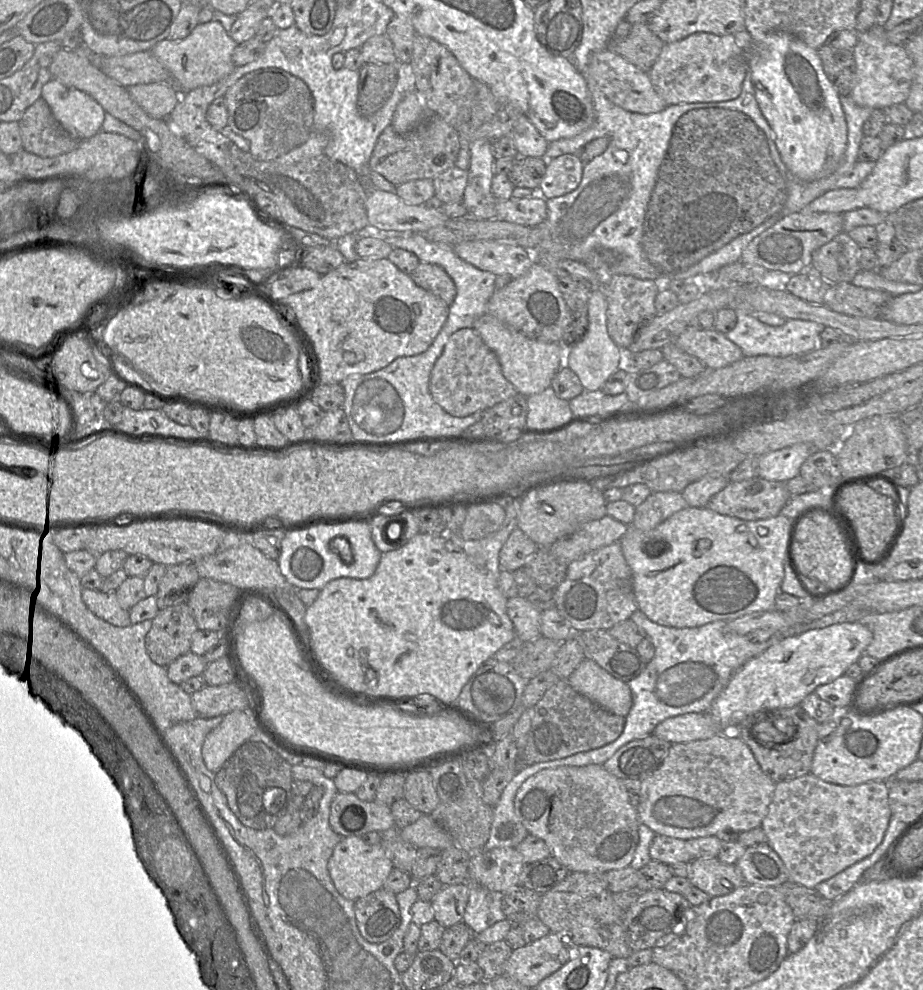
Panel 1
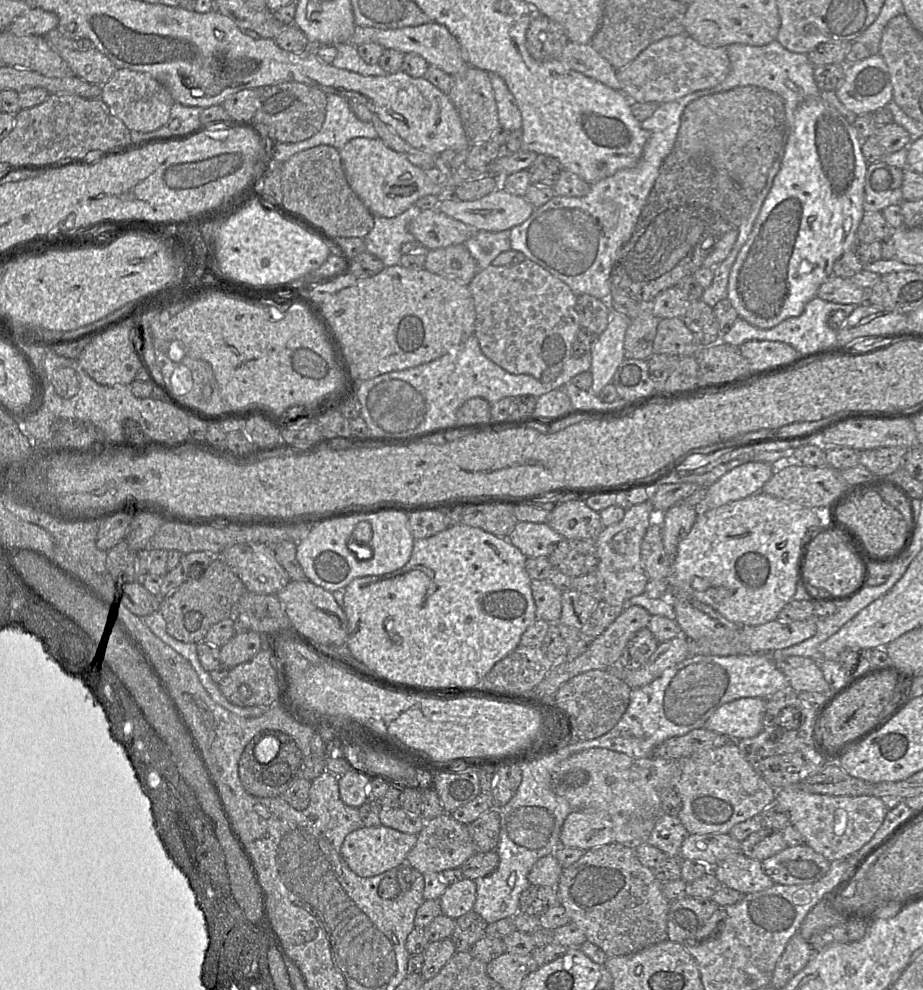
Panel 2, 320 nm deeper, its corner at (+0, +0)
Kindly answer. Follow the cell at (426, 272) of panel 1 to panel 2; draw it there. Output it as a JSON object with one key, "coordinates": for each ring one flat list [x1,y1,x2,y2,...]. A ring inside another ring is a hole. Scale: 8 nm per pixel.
{"coordinates":[[464,243,429,250,424,268,464,285,468,285,478,272,477,263]]}

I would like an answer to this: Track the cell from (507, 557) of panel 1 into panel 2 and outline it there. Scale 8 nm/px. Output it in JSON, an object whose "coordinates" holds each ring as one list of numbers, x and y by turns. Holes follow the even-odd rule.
{"coordinates":[[517,522,506,538,527,558,548,557,554,546,564,539,547,523,532,522]]}

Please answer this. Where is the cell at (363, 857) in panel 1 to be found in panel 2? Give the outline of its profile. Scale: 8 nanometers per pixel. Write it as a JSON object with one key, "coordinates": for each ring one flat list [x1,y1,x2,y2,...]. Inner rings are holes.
{"coordinates":[[382,824,362,827,349,833,342,844,341,854,349,868,360,877,374,877,406,864,408,853,417,842,416,834,403,833]]}

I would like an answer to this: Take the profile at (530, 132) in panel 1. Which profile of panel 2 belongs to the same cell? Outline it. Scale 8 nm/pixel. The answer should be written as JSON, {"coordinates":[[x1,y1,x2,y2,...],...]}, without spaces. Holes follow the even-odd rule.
{"coordinates":[[490,74,490,80,500,126,509,132,520,129,522,127,522,116,514,96,500,76]]}

